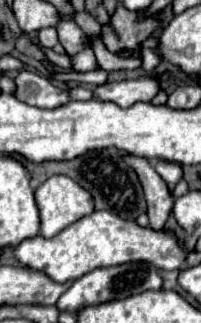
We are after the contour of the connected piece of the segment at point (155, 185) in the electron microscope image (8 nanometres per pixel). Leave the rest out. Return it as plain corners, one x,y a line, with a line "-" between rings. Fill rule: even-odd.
127,154
127,156
123,156
123,160
137,172
137,176
141,180
145,200
149,206
149,210
147,210
149,226
155,230
161,230
165,226
165,220
173,206
173,196
169,194
165,180
155,172
151,160
147,160
143,156

